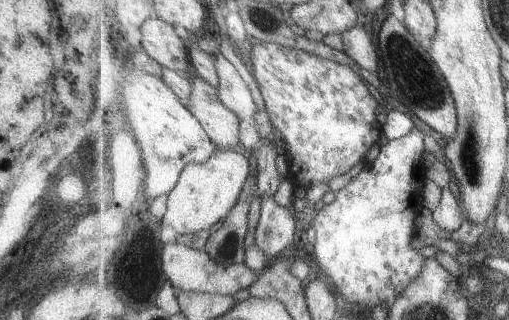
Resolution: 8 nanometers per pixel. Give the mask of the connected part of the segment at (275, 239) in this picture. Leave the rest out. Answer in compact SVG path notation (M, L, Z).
M262 197L259 221L254 231L254 244L273 259L286 246L294 242L296 214L276 204L270 197Z

